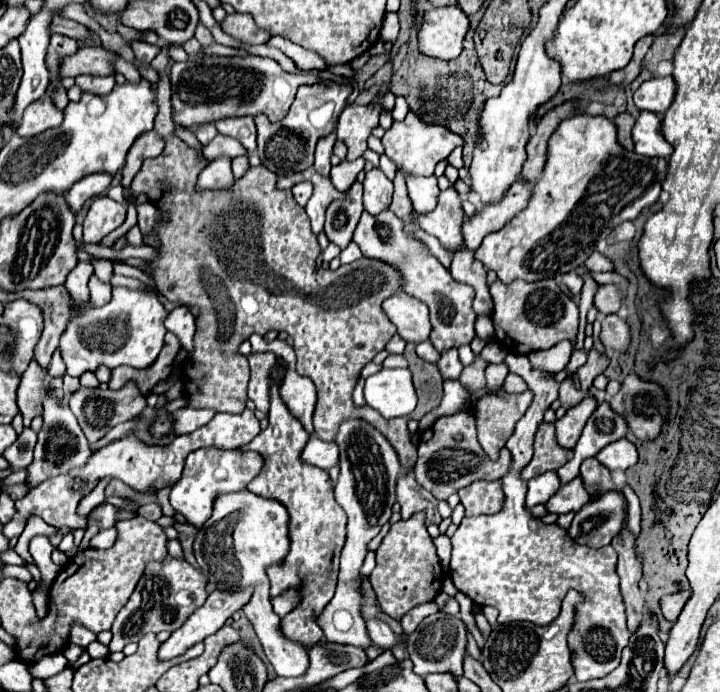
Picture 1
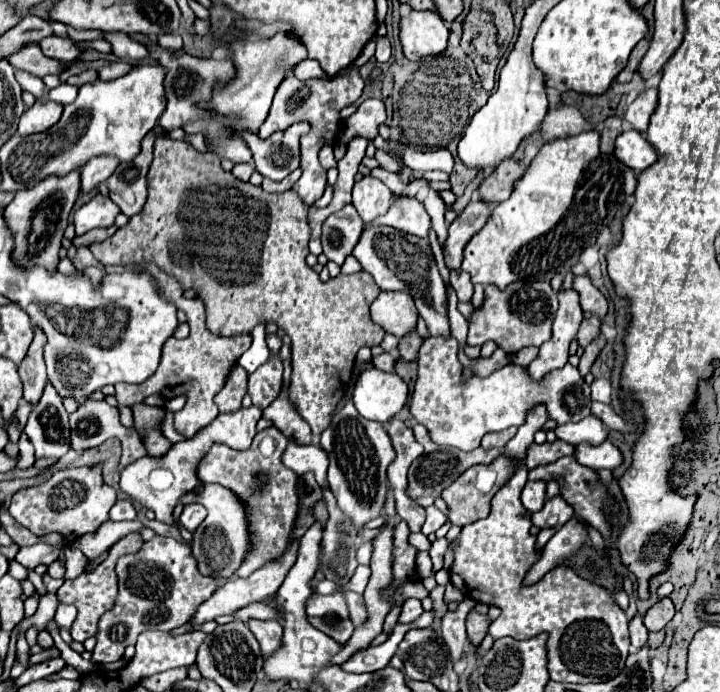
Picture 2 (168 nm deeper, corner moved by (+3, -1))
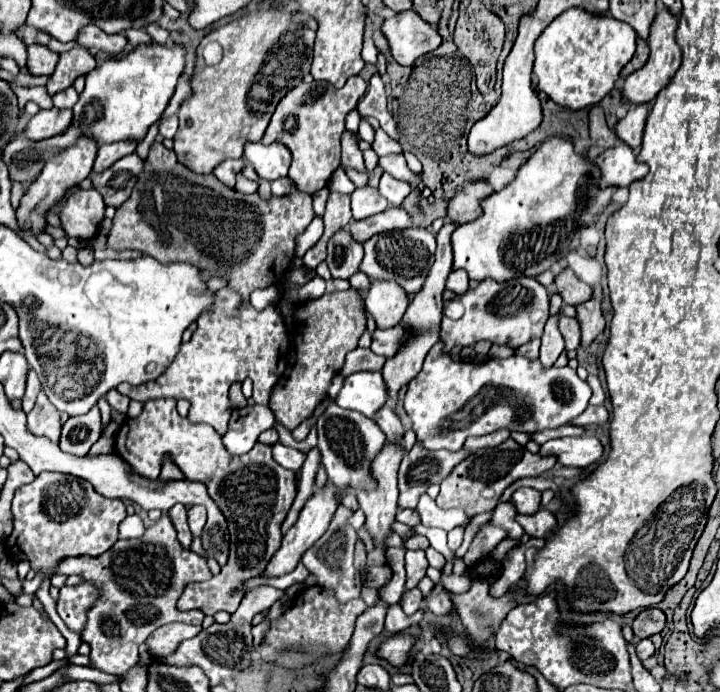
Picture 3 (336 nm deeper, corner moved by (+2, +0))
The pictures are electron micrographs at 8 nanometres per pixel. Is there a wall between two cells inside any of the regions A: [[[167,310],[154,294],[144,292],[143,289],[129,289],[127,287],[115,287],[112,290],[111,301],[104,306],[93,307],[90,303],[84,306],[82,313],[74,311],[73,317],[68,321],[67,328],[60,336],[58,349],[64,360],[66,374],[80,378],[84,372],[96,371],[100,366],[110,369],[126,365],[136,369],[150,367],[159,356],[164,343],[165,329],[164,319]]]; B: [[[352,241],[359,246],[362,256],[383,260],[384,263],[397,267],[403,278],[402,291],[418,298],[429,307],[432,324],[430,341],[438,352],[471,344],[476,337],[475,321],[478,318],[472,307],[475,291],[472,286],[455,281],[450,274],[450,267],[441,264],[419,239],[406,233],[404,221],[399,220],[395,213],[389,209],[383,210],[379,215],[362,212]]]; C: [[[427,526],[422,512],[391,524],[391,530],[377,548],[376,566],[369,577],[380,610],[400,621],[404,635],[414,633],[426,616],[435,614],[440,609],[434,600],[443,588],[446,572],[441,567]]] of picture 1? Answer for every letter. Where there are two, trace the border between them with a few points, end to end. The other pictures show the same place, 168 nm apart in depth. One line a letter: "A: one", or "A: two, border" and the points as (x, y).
A: one
B: one
C: two, border (433, 601), (426, 601), (413, 607), (399, 620)

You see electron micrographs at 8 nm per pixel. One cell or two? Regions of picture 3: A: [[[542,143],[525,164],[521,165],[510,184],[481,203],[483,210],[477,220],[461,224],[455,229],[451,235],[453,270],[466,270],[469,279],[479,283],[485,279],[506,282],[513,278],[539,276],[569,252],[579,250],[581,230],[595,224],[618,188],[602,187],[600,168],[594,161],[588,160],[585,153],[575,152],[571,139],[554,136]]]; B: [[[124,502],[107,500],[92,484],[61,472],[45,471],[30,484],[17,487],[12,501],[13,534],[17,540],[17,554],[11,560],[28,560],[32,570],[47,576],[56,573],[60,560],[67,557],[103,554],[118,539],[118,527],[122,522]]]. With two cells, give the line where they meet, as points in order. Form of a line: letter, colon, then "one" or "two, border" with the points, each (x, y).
A: one
B: one

